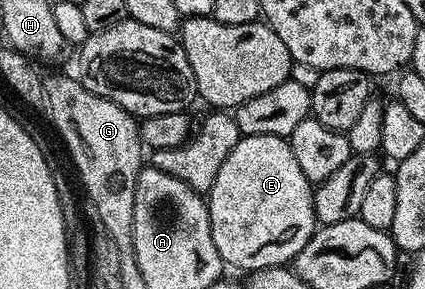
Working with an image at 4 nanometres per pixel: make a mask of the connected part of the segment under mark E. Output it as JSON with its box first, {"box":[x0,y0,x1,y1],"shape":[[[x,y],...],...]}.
{"box":[208,135,316,273],"shape":[[[242,135],[236,149],[224,157],[220,173],[216,173],[216,181],[208,193],[208,206],[212,241],[216,241],[223,264],[231,263],[245,273],[289,264],[308,245],[316,230],[314,187],[304,177],[304,169],[300,169],[289,142],[280,135]]]}

